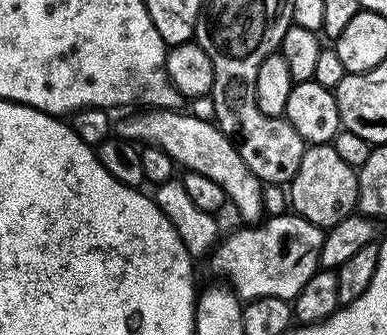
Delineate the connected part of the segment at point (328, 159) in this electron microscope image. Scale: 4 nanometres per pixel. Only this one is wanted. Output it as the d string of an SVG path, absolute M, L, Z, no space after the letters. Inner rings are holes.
M333 144L309 145L303 152L303 163L287 185L287 201L296 216L328 230L335 223L354 216L357 209L357 170L352 169Z

